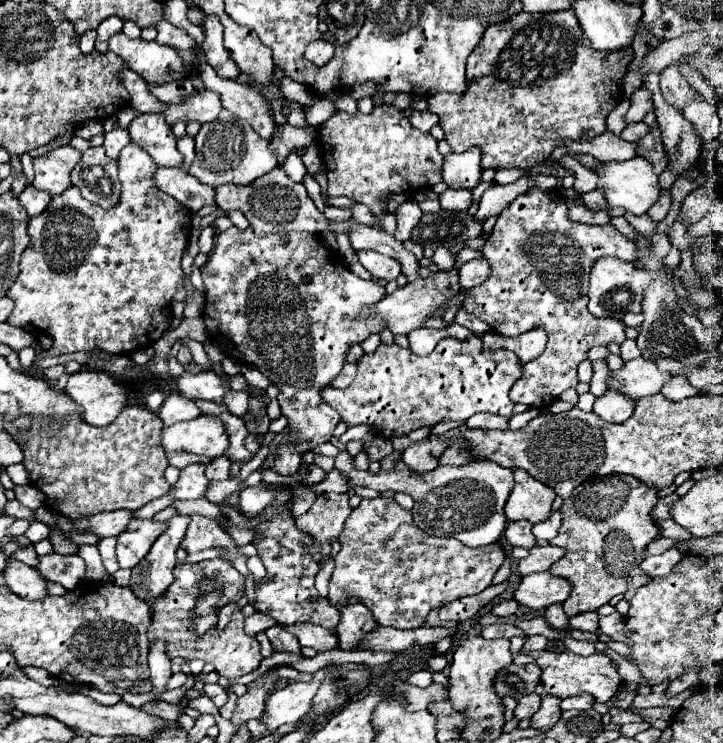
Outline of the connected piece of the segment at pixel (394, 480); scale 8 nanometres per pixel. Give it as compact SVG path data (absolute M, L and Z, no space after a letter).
M340 451L334 467L348 477L348 495L356 487L370 487L376 491L402 491L412 495L416 503L416 525L428 535L456 537L468 547L482 547L496 543L506 527L504 503L512 491L512 469L504 469L492 461L476 461L464 467L436 467L428 475L412 475L412 471L358 471L348 451Z

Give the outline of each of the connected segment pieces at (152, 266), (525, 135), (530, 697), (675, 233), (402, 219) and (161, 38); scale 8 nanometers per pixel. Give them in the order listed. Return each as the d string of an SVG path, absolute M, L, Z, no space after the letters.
M128 143L118 157L118 179L124 187L118 205L110 209L96 207L94 203L84 201L78 187L72 185L64 193L52 197L50 205L40 215L28 219L30 247L26 247L20 259L20 273L6 297L14 301L8 323L14 323L16 327L32 325L53 339L49 351L36 355L33 367L39 359L92 347L116 355L130 353L152 345L168 329L170 299L178 291L178 281L182 281L180 259L188 245L192 213L184 211L170 195L152 187L152 167L156 167L156 163L150 155L134 143Z
M572 9L566 11L556 11L556 13L518 13L512 19L500 23L500 25L492 25L484 31L482 41L476 45L476 49L472 51L472 55L468 57L468 65L466 65L466 81L468 81L468 89L464 95L448 95L448 93L440 93L428 99L428 111L436 113L440 117L440 127L444 129L444 135L452 147L452 151L466 151L472 145L482 149L482 167L484 169L502 169L502 167L532 167L542 163L544 159L548 159L552 155L552 151L564 143L566 139L572 141L592 141L598 135L602 135L606 131L606 117L610 111L616 109L618 101L620 101L620 79L626 73L628 63L632 61L632 49L628 47L628 51L614 51L612 55L604 55L600 51L594 51L586 39L586 35L582 33L578 19L574 15Z
M528 693L528 695L520 697L520 699L518 699L518 705L516 705L516 709L514 709L514 717L516 717L516 719L532 717L532 715L538 711L540 701L542 701L542 699L540 699L538 693Z
M674 223L674 229L670 231L670 243L674 245L674 247L678 247L678 249L690 249L690 245L692 245L692 237L688 237L688 225L686 223Z
M406 201L406 203L398 205L398 209L396 209L398 229L396 229L396 235L394 235L394 237L396 237L398 241L406 241L406 239L410 237L412 227L420 221L422 215L424 215L424 213L420 211L418 203L414 203L414 201Z
M160 21L156 25L156 29L158 29L158 37L156 37L158 43L170 45L170 47L178 47L178 49L192 49L192 41L194 39L190 39L184 29L178 29L172 23L168 23L168 21Z

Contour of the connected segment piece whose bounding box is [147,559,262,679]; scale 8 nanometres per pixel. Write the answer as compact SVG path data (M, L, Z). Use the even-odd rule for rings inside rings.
M210 559L210 561L194 563L194 565L188 565L188 563L176 565L174 583L166 589L164 595L154 597L152 603L150 603L152 622L147 631L148 641L150 643L156 643L158 639L164 641L166 643L166 655L170 659L174 659L174 657L204 659L206 663L212 663L216 667L216 671L226 679L236 679L236 677L242 677L246 673L252 673L254 669L258 669L258 665L262 661L262 655L260 655L258 641L254 637L246 635L246 631L244 631L244 615L242 615L242 611L234 611L234 617L232 617L232 621L228 623L228 627L224 631L212 629L212 631L208 631L208 635L192 633L190 615L192 615L194 601L198 597L198 587L200 587L202 575L224 583L224 591L222 591L222 601L220 603L226 605L226 603L238 601L242 597L240 589L244 585L244 581L242 581L240 573L224 559Z

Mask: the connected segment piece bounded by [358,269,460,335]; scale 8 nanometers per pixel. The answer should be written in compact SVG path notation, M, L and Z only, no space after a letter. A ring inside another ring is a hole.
M438 271L434 277L428 279L420 279L412 285L406 287L398 287L392 295L386 295L380 303L374 303L370 307L364 307L358 315L358 319L368 319L368 317L380 317L386 321L386 329L390 329L394 335L402 335L402 333L410 333L418 327L422 327L422 323L430 317L430 313L440 307L446 299L450 299L454 293L460 291L458 285L458 271Z

